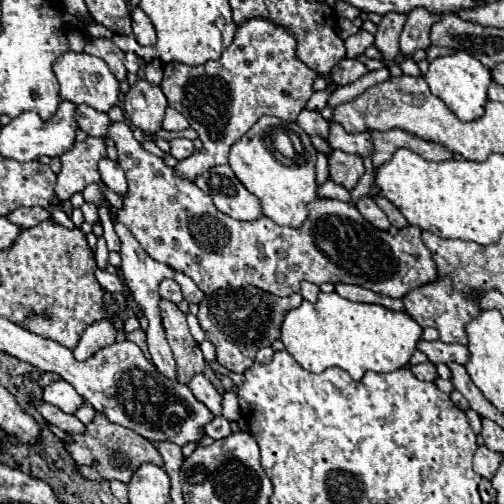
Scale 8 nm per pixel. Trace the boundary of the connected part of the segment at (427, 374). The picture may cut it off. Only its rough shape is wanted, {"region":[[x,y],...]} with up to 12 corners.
{"region":[[432,362],[410,366],[420,380],[434,382],[438,378]]}

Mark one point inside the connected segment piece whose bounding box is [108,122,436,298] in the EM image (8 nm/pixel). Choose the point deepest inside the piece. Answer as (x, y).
(177, 224)

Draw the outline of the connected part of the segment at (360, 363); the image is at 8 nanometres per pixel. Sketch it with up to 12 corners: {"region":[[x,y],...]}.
{"region":[[320,292],[282,322],[310,372],[404,368],[422,328],[404,312]]}

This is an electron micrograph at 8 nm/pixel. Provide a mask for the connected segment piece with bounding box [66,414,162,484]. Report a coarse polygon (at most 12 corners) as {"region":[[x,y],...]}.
{"region":[[102,414],[66,448],[80,466],[128,484],[144,462],[152,442]]}

